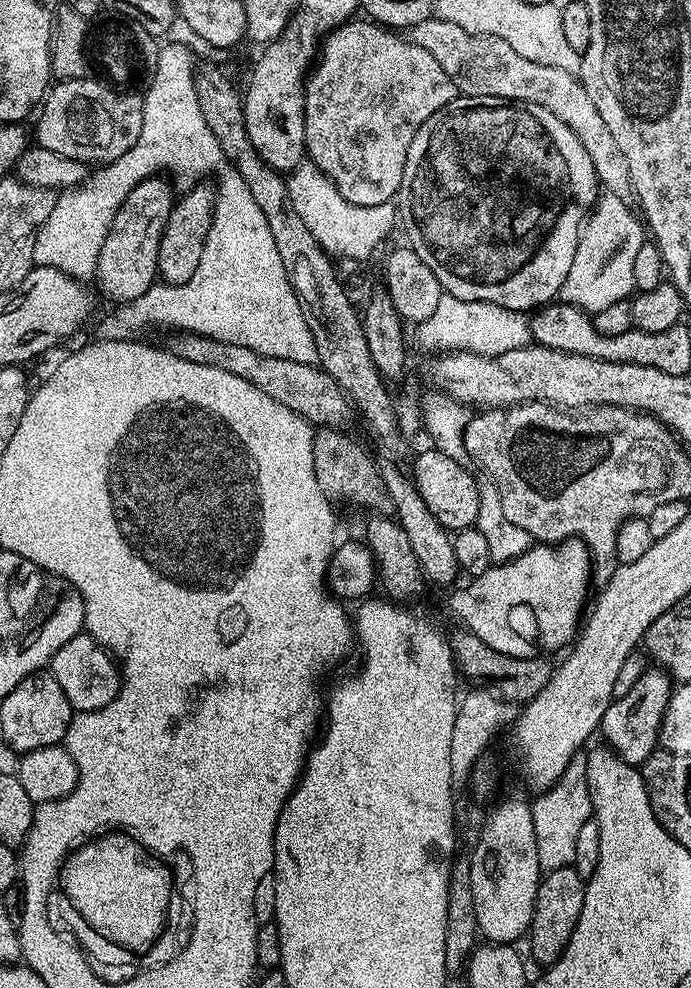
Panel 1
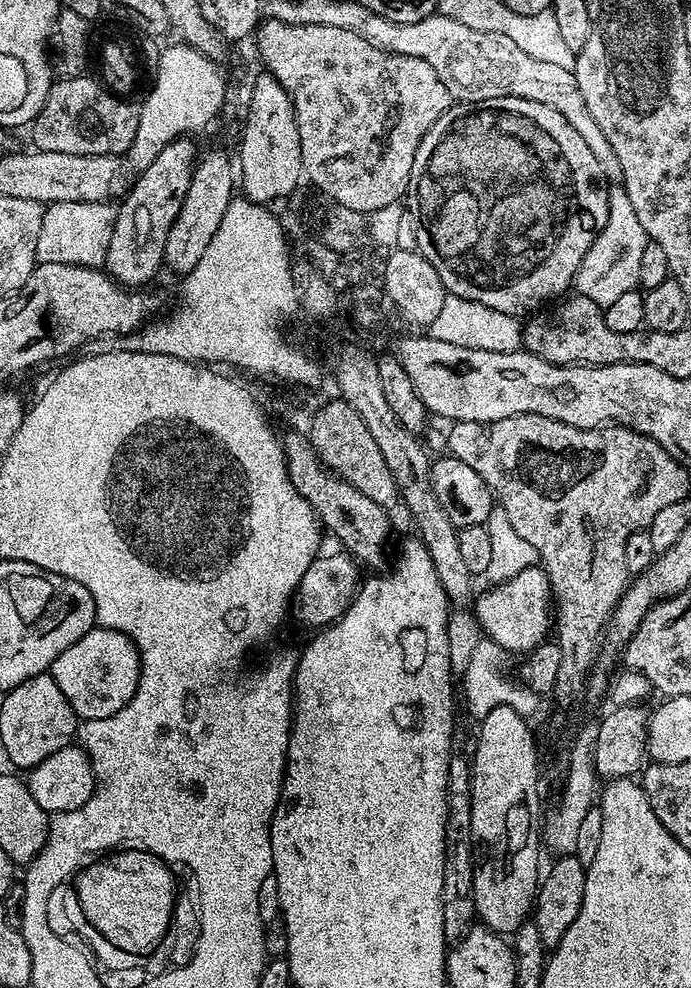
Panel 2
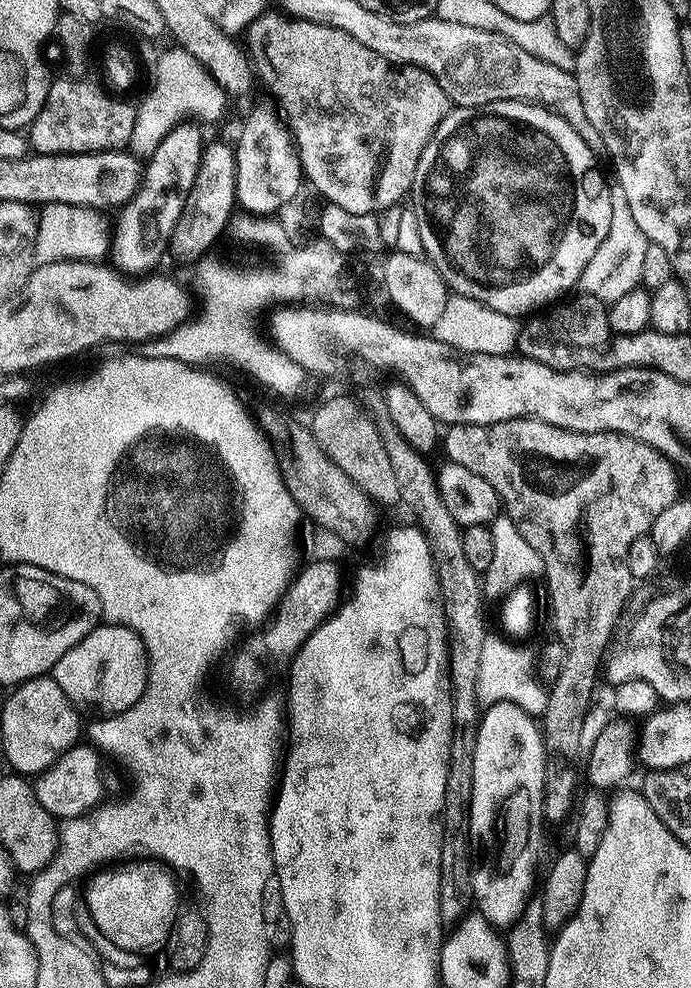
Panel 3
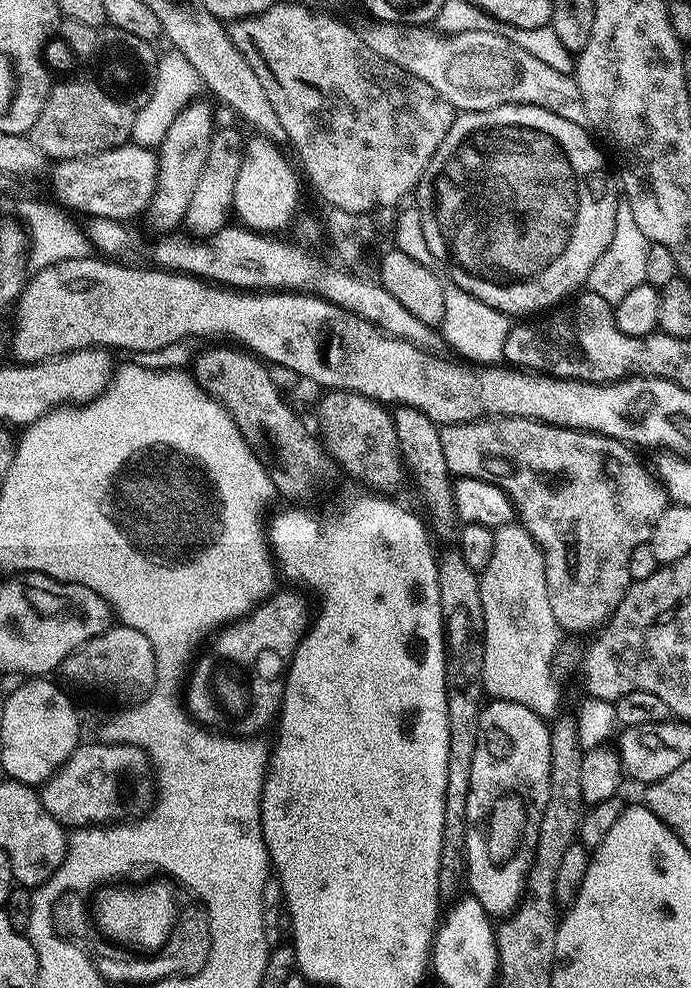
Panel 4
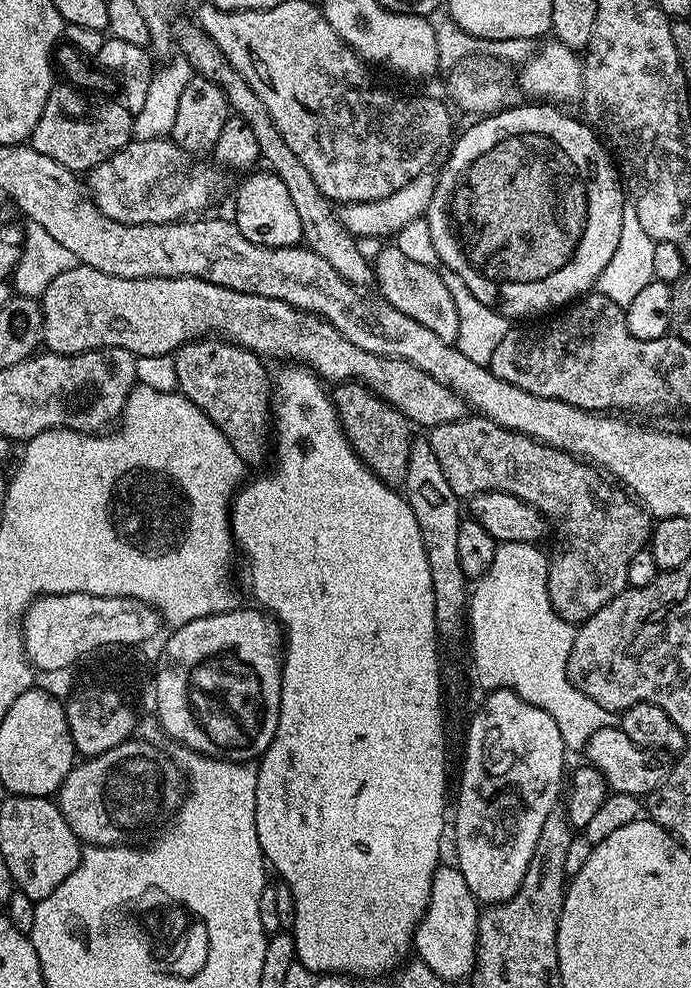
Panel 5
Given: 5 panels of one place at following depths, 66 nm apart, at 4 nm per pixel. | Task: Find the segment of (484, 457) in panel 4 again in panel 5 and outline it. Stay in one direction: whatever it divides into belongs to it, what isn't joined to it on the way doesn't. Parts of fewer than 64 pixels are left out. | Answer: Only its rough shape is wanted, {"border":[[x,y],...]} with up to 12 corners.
{"border":[[468,414],[426,438],[456,496],[509,492],[565,548],[552,609],[589,620],[649,543],[595,467]]}

